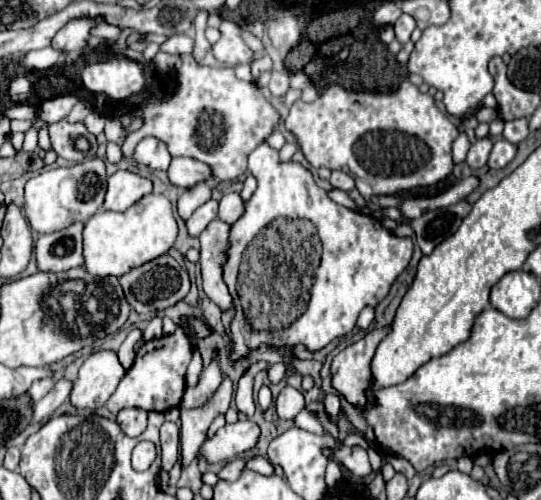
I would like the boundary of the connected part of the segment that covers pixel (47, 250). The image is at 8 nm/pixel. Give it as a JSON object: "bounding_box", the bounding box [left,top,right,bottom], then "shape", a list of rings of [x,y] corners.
{"bounding_box":[35,223,83,273],"shape":[[[73,223],[69,229],[61,229],[51,235],[39,235],[35,243],[37,269],[57,273],[83,265],[81,231],[83,223]]]}

